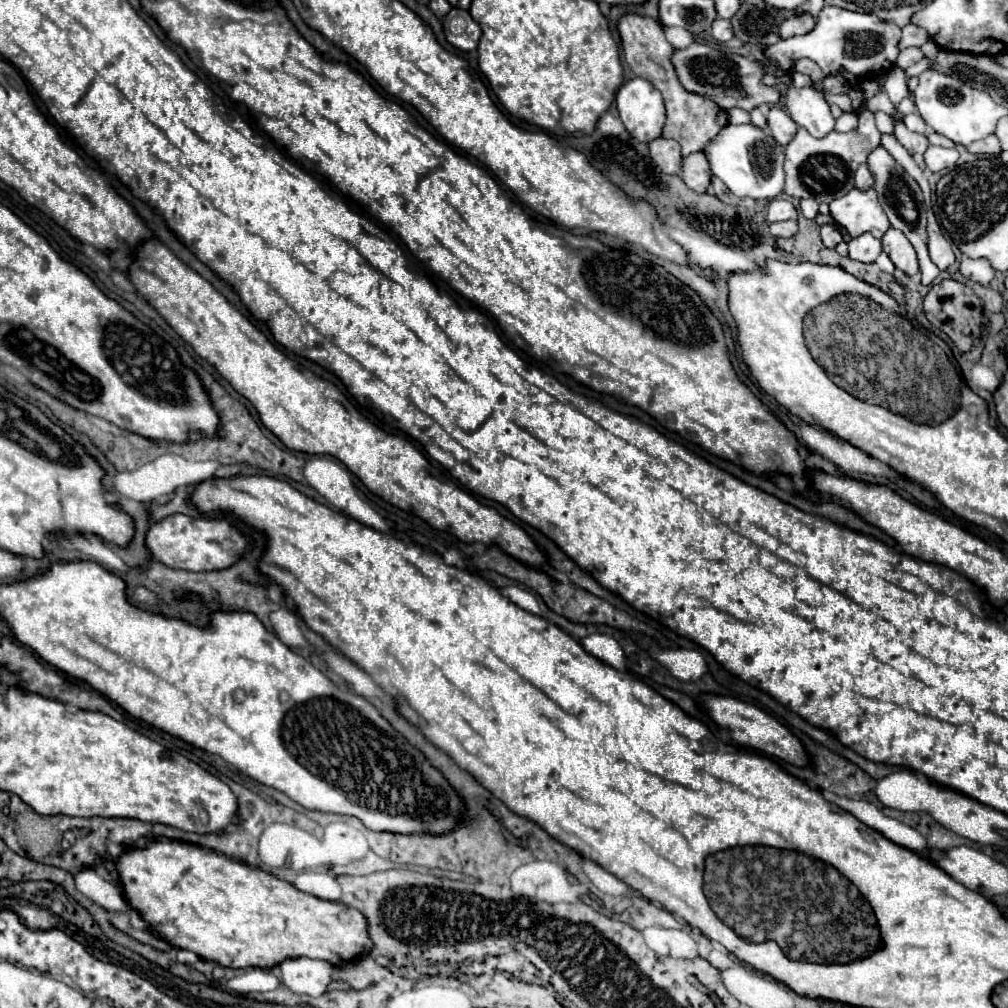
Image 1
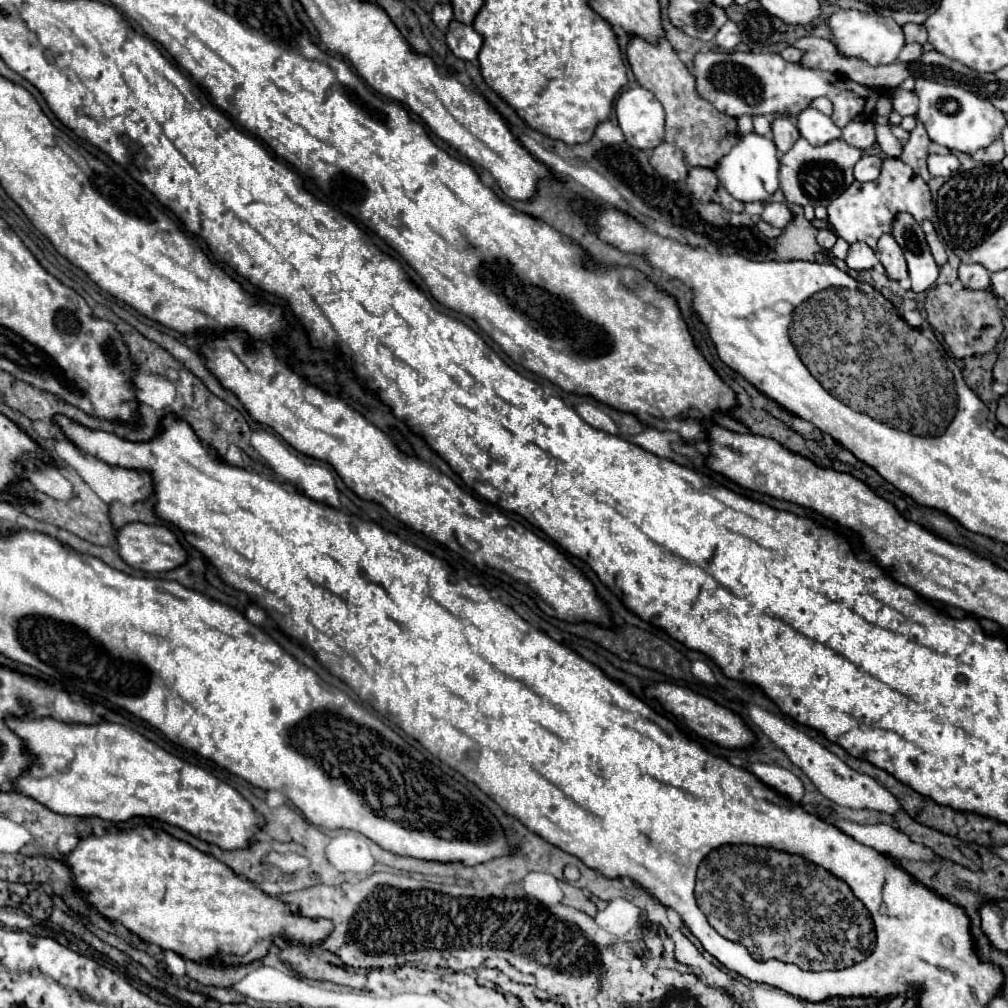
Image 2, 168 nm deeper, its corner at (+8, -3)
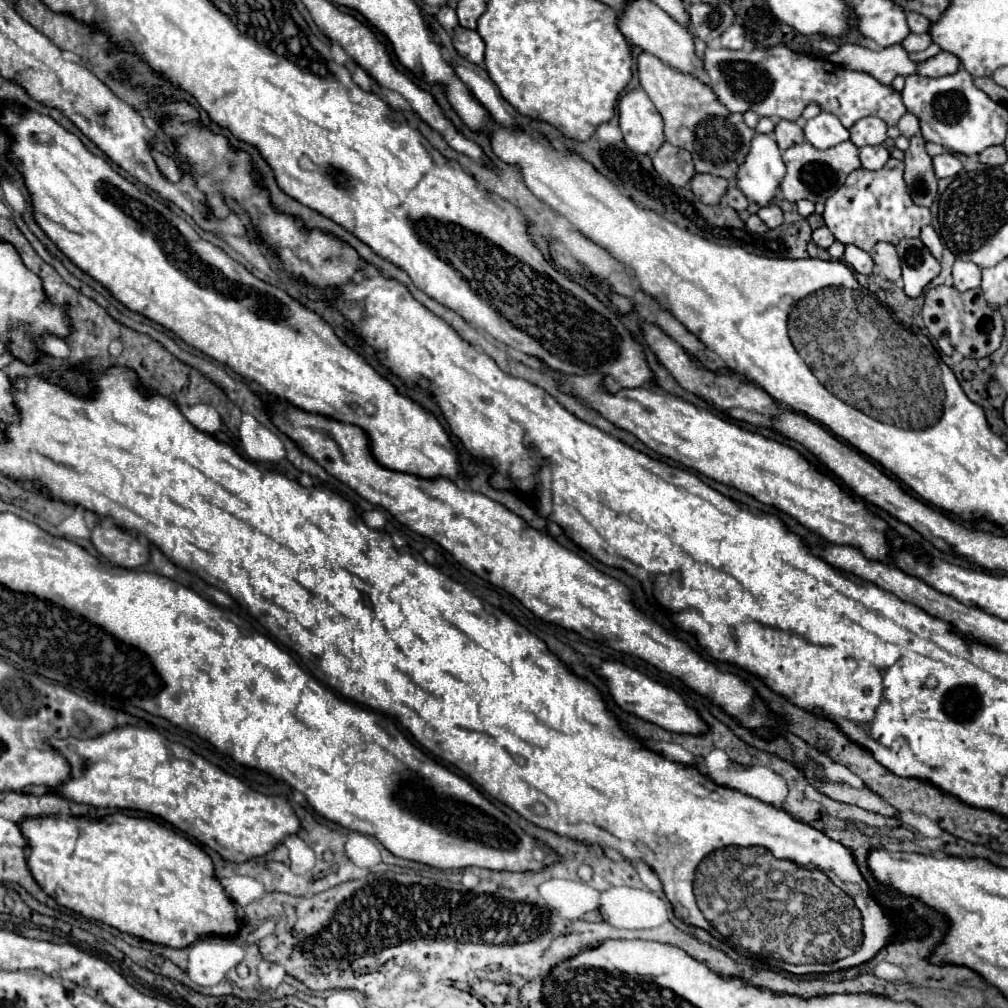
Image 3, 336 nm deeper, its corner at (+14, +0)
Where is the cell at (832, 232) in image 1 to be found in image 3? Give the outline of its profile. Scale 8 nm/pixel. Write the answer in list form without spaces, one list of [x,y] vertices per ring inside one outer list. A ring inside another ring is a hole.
[[[818,227],[818,229],[812,233],[812,239],[814,239],[814,243],[818,243],[818,245],[824,247],[824,249],[828,249],[828,247],[834,243],[834,235],[830,233],[828,227]]]

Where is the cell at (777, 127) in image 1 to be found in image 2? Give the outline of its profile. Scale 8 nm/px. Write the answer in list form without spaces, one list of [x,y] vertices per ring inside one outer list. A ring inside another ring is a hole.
[[[778,116],[772,122],[772,134],[774,134],[774,144],[780,152],[788,152],[794,146],[794,142],[800,138],[796,122],[786,116]]]

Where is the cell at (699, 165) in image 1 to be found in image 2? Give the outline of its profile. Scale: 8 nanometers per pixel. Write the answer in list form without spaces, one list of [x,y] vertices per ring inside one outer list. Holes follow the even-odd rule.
[[[690,168],[688,172],[688,190],[694,194],[696,200],[712,202],[716,194],[716,174],[708,168]]]

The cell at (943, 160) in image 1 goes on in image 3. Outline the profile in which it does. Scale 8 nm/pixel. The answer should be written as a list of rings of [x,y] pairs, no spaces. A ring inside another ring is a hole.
[[[942,153],[942,155],[936,155],[932,159],[932,165],[934,165],[934,173],[936,177],[954,177],[960,173],[962,169],[962,163],[956,155],[952,153]]]

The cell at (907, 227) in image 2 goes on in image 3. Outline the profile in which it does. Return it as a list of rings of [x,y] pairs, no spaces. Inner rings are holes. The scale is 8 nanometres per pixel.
[[[902,239],[896,245],[902,261],[902,281],[908,297],[918,297],[922,289],[940,273],[940,263],[930,255],[926,245],[918,239]]]

